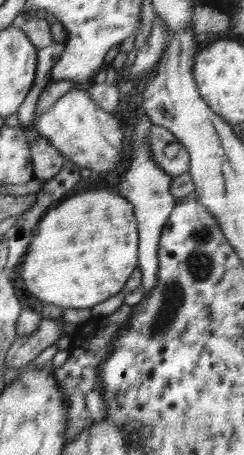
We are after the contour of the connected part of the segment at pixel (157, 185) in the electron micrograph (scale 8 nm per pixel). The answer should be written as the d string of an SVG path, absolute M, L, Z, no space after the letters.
M140 115L135 119L136 129L134 129L134 135L132 138L132 155L128 162L128 168L126 172L121 175L118 186L118 194L123 198L126 198L134 209L134 217L137 218L137 228L139 233L139 245L138 245L138 267L142 271L141 286L143 286L143 298L150 296L154 286L158 284L157 272L159 269L158 260L158 245L160 237L162 236L162 228L168 219L168 216L172 213L176 204L176 199L170 195L170 186L172 186L173 177L168 175L156 165L154 157L152 157L152 151L150 151L149 135L150 127L153 122L148 118L148 115Z

